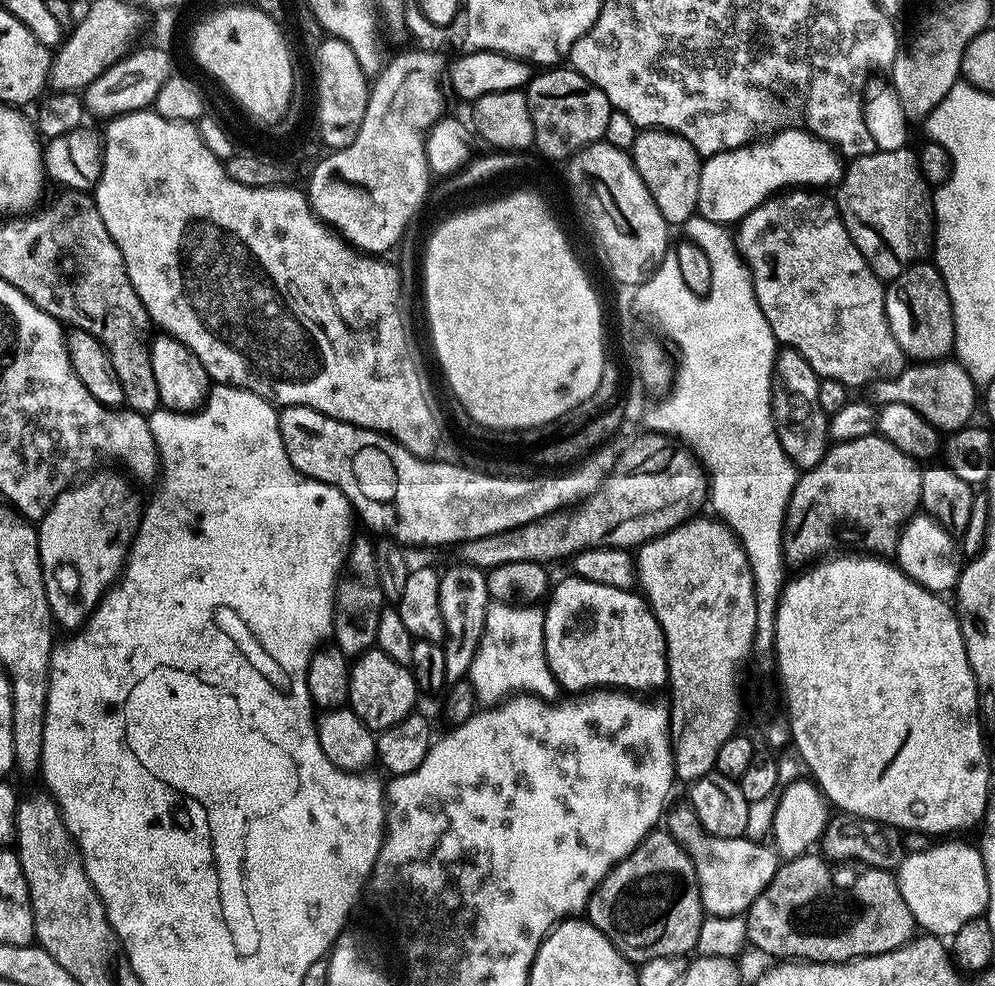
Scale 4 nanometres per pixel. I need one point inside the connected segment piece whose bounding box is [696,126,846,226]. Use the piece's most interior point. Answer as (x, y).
(731, 183)

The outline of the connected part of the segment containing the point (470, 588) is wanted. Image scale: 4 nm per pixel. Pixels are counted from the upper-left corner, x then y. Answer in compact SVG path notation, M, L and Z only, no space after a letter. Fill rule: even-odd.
M456 562L453 568L443 569L440 578L440 609L444 618L444 633L442 647L446 658L446 678L449 685L456 684L465 679L470 670L470 662L474 662L474 654L480 645L480 639L484 633L484 623L488 613L490 597L487 588L487 575L485 569L476 568L472 564Z

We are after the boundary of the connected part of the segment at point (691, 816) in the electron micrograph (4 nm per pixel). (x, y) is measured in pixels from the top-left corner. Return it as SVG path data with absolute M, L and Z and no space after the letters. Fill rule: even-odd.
M684 802L678 805L677 808L669 807L666 816L667 820L669 819L668 824L666 820L666 830L686 849L689 858L692 859L705 913L712 918L744 916L754 902L754 898L758 898L758 894L762 894L762 890L766 890L766 886L774 878L778 867L778 859L776 860L775 854L767 848L767 843L750 840L744 836L722 838L708 835L693 808Z

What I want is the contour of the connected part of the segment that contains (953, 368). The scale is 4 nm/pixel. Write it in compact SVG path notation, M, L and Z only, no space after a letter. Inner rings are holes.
M952 358L909 363L893 380L877 380L871 385L870 392L871 399L880 406L902 402L922 409L926 422L944 434L969 427L971 420L968 419L978 412L978 386L964 367Z

